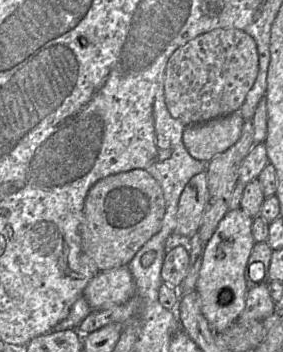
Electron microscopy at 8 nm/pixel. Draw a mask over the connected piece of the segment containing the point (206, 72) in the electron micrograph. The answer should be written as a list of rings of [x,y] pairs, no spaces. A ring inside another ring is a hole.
[[[215,29],[179,47],[165,69],[164,95],[171,116],[185,126],[238,111],[259,71],[255,40],[239,29]]]

